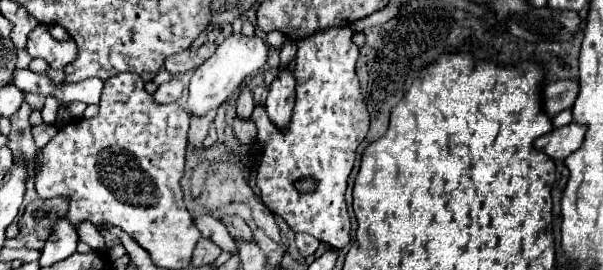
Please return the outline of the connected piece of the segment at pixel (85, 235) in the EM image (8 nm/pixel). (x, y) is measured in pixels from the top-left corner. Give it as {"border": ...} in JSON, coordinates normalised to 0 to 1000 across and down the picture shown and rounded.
{"border":[[[149,819],[133,826],[133,841],[129,841],[129,870],[133,870],[133,885],[136,885],[139,900],[146,900],[146,907],[153,915],[153,930],[169,937],[169,930],[176,922],[176,915],[172,915],[172,878],[169,878],[169,863],[166,863]]]}

